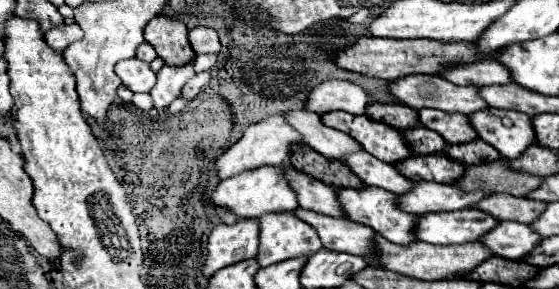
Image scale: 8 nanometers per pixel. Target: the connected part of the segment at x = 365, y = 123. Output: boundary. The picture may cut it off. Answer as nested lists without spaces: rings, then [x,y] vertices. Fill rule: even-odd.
[[[326,112],[322,122],[334,130],[352,136],[364,146],[368,154],[376,156],[382,162],[398,164],[412,156],[412,150],[408,150],[408,144],[404,142],[400,130],[376,122],[368,116],[352,116],[348,112]]]

